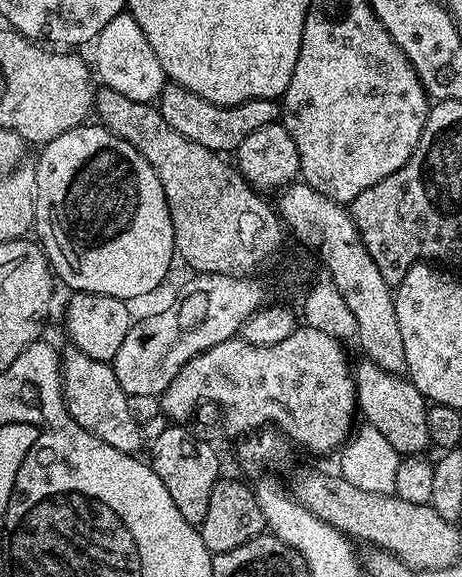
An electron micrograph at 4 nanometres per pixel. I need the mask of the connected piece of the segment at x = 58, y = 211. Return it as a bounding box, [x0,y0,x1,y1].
[34,122,176,302]

